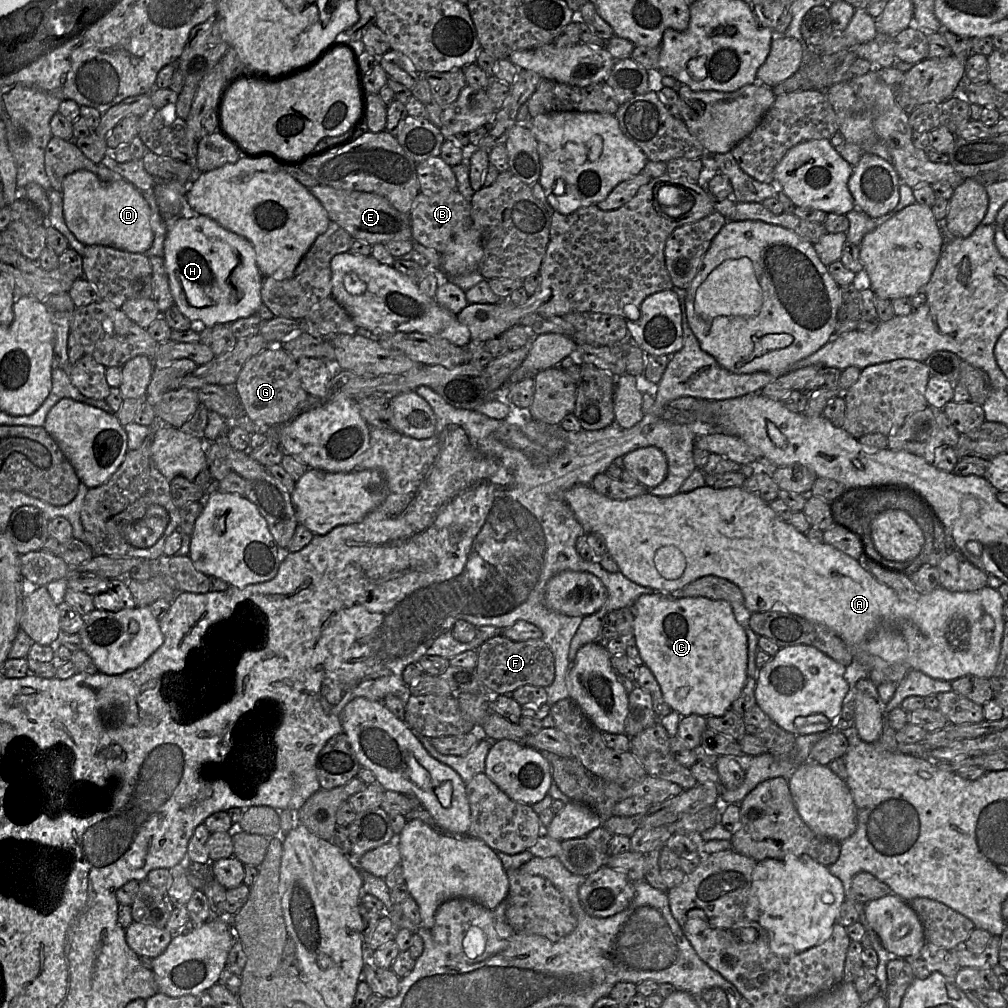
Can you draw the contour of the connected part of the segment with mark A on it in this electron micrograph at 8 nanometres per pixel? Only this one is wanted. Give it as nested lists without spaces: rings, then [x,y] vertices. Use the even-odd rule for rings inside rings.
[[[580,484],[567,490],[563,499],[585,534],[599,533],[603,536],[607,552],[617,563],[619,571],[635,584],[660,594],[678,594],[701,577],[717,576],[739,587],[751,613],[791,613],[835,632],[853,656],[853,661],[846,667],[845,679],[854,701],[854,728],[866,743],[874,743],[881,737],[884,706],[856,689],[858,680],[868,679],[867,669],[855,660],[856,650],[945,681],[966,675],[989,679],[996,669],[1006,620],[1003,615],[1004,600],[998,590],[986,586],[975,591],[950,592],[937,587],[922,594],[917,601],[906,601],[893,589],[879,583],[858,560],[828,544],[813,543],[790,523],[782,521],[769,503],[743,488],[714,489],[704,486],[668,497],[647,493],[628,500],[612,500],[598,494],[591,485]]]

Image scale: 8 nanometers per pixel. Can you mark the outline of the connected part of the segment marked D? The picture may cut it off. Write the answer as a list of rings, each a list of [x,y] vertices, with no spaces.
[[[78,170],[64,177],[62,195],[65,223],[85,246],[103,245],[141,254],[151,247],[154,233],[150,226],[150,206],[127,180],[103,182],[90,171]]]

